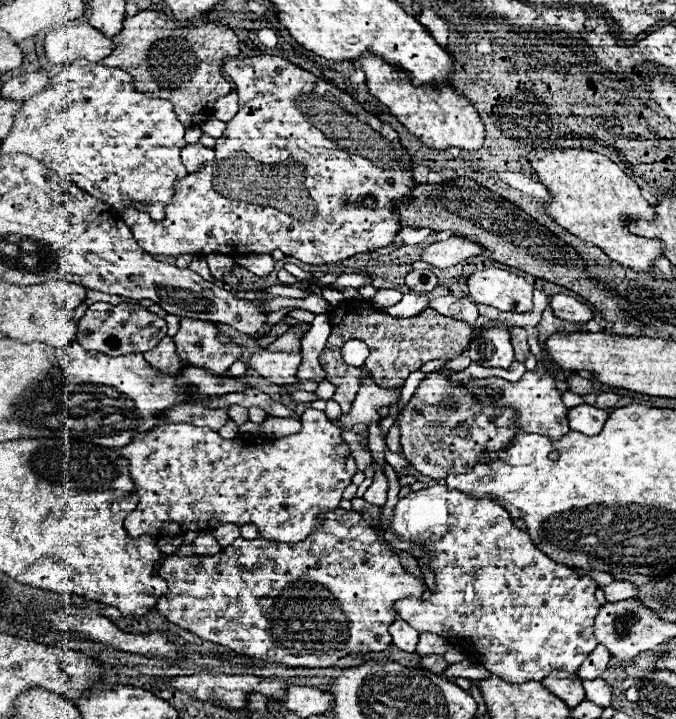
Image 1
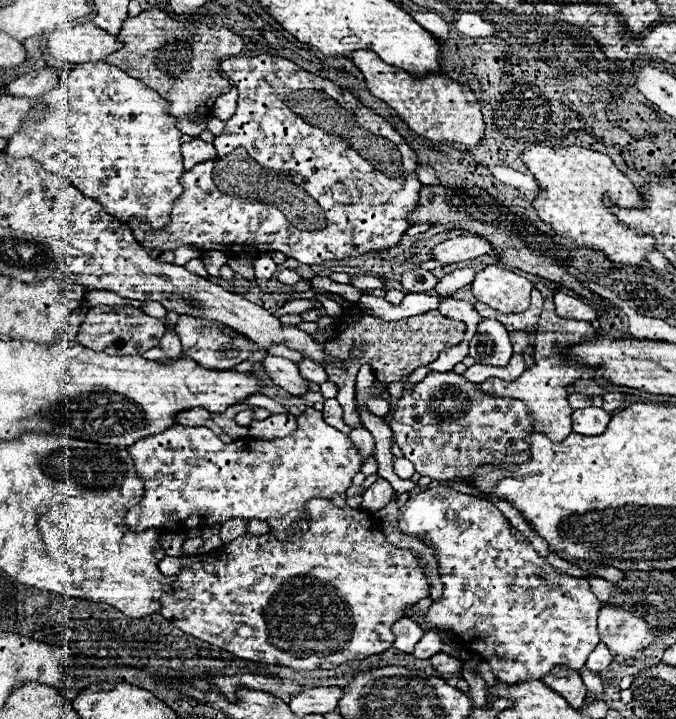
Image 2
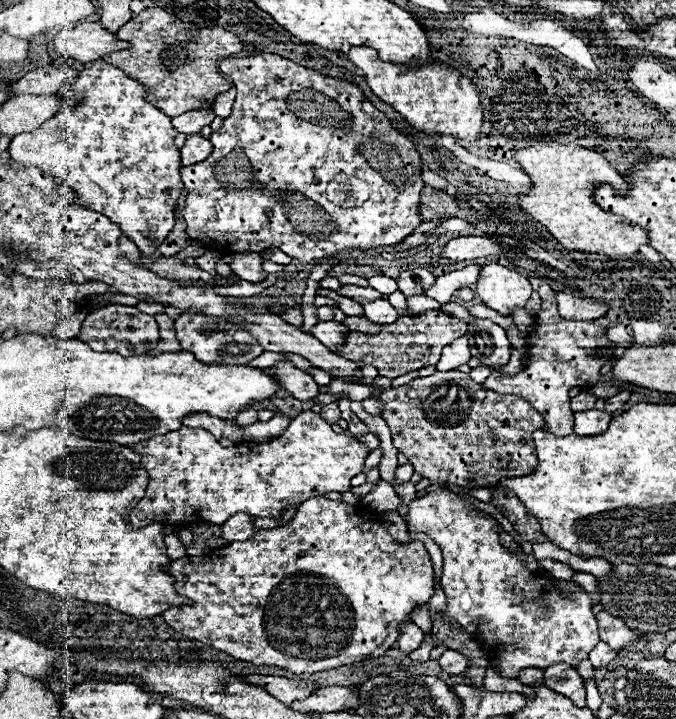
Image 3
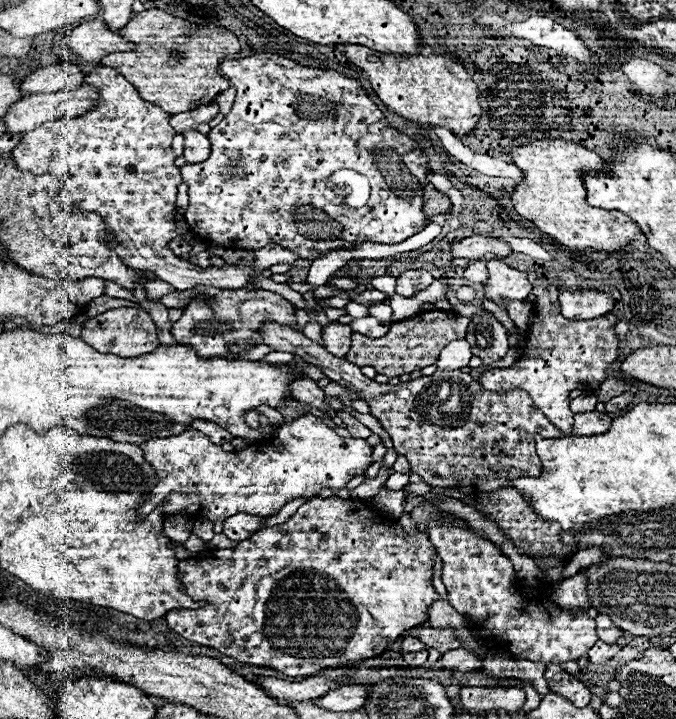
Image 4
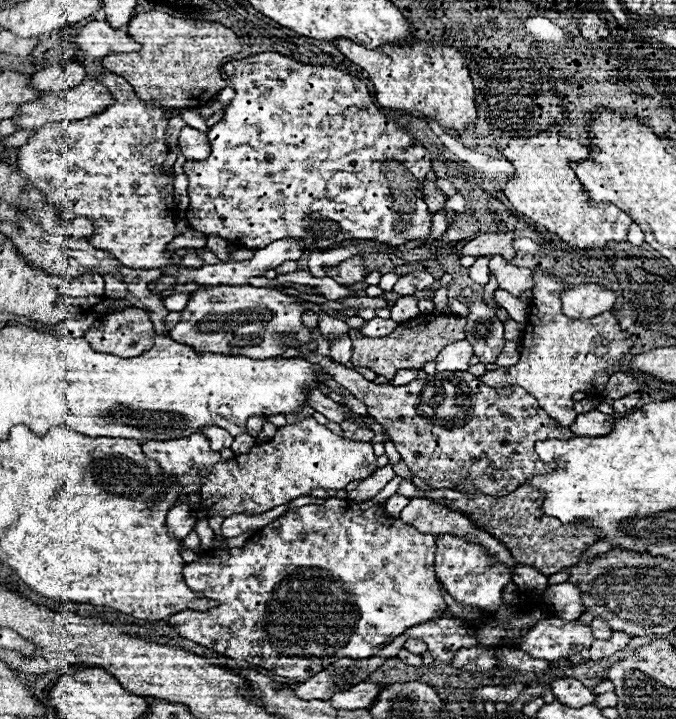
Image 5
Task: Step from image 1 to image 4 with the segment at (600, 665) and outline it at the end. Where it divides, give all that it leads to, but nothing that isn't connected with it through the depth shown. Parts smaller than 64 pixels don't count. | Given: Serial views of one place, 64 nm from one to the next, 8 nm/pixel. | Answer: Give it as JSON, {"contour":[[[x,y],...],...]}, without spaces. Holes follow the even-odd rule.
{"contour":[[[598,640],[598,642],[590,648],[588,658],[590,658],[590,662],[600,664],[600,662],[606,662],[606,660],[614,658],[614,654],[616,654],[618,650],[620,650],[620,646],[618,646],[618,644],[606,644],[606,642]]]}

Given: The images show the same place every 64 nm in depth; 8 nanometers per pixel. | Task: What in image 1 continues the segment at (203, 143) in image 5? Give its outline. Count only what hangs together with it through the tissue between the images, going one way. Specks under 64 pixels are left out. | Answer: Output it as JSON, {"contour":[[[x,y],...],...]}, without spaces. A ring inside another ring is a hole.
{"contour":[[[188,144],[182,150],[182,164],[188,168],[188,172],[196,172],[202,168],[202,164],[214,160],[214,150],[198,144]]]}

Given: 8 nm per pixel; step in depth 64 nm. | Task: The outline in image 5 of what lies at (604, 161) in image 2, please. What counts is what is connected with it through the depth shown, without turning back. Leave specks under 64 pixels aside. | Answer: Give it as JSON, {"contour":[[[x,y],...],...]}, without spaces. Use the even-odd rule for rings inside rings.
{"contour":[[[538,134],[534,138],[524,138],[524,140],[512,138],[508,142],[508,146],[502,148],[502,154],[516,168],[516,174],[508,180],[504,192],[506,192],[508,200],[512,202],[512,206],[520,214],[524,214],[532,222],[544,226],[548,232],[558,234],[560,240],[566,242],[568,246],[576,246],[576,248],[604,248],[604,246],[614,244],[614,242],[626,242],[628,228],[630,228],[632,220],[624,212],[620,212],[616,206],[612,206],[612,204],[596,204],[596,206],[588,204],[588,192],[582,188],[580,180],[576,178],[574,170],[570,168],[572,162],[578,162],[578,160],[590,156],[590,150],[586,146],[578,144],[576,140],[556,136],[556,134]]]}

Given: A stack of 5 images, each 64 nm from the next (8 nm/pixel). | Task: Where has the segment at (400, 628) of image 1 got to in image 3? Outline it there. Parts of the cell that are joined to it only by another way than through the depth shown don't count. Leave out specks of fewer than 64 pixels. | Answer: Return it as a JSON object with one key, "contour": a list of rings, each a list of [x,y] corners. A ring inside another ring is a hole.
{"contour":[[[402,622],[398,626],[398,632],[400,632],[398,648],[402,652],[406,652],[406,654],[412,652],[412,650],[416,650],[422,644],[422,640],[424,640],[424,632],[416,624],[412,624],[412,622]]]}

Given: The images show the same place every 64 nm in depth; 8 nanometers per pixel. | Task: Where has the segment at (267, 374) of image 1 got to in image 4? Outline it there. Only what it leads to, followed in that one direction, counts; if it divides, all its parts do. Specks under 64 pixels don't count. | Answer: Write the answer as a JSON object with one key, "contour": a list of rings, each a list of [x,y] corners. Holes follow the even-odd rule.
{"contour":[[[298,376],[290,384],[290,392],[296,400],[310,404],[312,408],[318,410],[328,410],[330,406],[324,402],[324,392],[318,388],[318,384],[306,376]]]}

